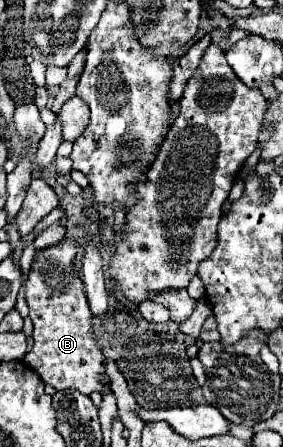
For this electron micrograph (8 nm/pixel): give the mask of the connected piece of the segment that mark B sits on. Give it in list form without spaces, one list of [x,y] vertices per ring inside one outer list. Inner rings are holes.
[[[64,238],[54,246],[38,250],[34,256],[26,278],[26,302],[30,320],[34,322],[34,348],[24,356],[24,362],[38,372],[44,384],[56,390],[72,388],[90,396],[92,392],[104,394],[110,386],[110,376],[106,374],[106,356],[92,328],[92,312],[86,302],[84,282],[74,268],[78,250],[80,240]]]

